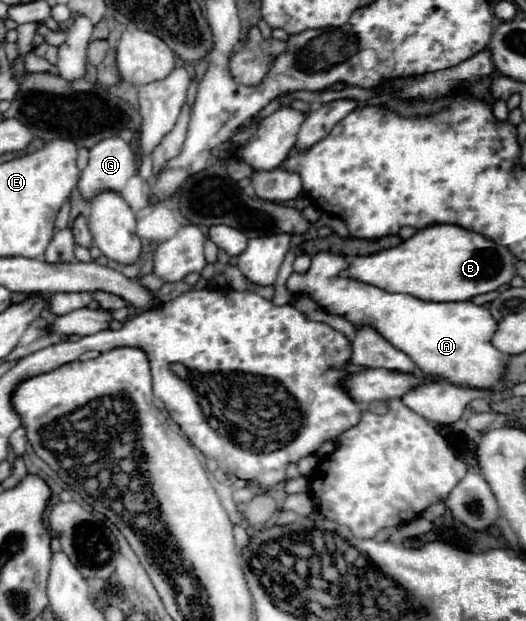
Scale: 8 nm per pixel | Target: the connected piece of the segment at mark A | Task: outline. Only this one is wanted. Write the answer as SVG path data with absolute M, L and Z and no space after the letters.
M321 252L321 254L313 256L313 262L311 262L311 268L307 274L293 272L289 276L287 288L293 294L311 296L329 314L345 316L353 324L361 324L361 320L369 320L369 324L373 324L373 328L377 328L377 332L381 332L381 336L385 336L385 340L389 340L395 348L401 348L401 352L405 352L417 364L417 368L427 376L451 380L457 384L467 384L473 388L491 388L491 386L499 384L499 380L503 376L503 362L501 362L503 354L497 352L497 348L493 348L493 344L491 344L491 336L497 330L497 322L493 320L491 312L485 306L477 306L469 300L449 304L449 302L423 302L409 294L391 294L377 286L369 286L369 284L361 284L357 280L345 280L345 278L337 276L337 272L341 272L341 268L345 268L345 264L349 264L349 260L345 256Z

